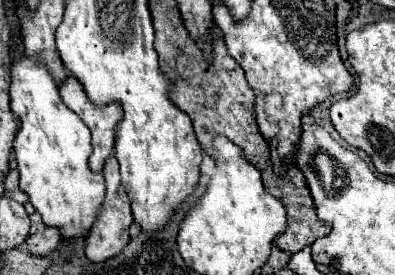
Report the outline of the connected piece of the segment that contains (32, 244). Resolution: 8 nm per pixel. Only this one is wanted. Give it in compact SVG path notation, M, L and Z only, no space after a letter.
M44 228L44 230L38 230L26 238L24 250L30 256L46 256L46 254L56 250L60 240L62 238L60 238L60 232L56 228Z

